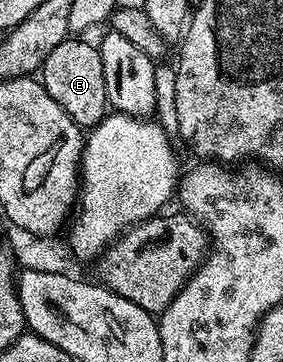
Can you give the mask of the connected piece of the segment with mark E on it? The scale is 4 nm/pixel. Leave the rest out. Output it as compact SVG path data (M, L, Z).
M67 37L51 53L47 53L45 64L42 65L39 72L40 82L45 84L47 93L55 100L77 122L78 127L82 129L92 129L106 114L107 104L105 101L105 86L103 85L103 61L101 60L100 50L89 43L84 43L84 38Z

